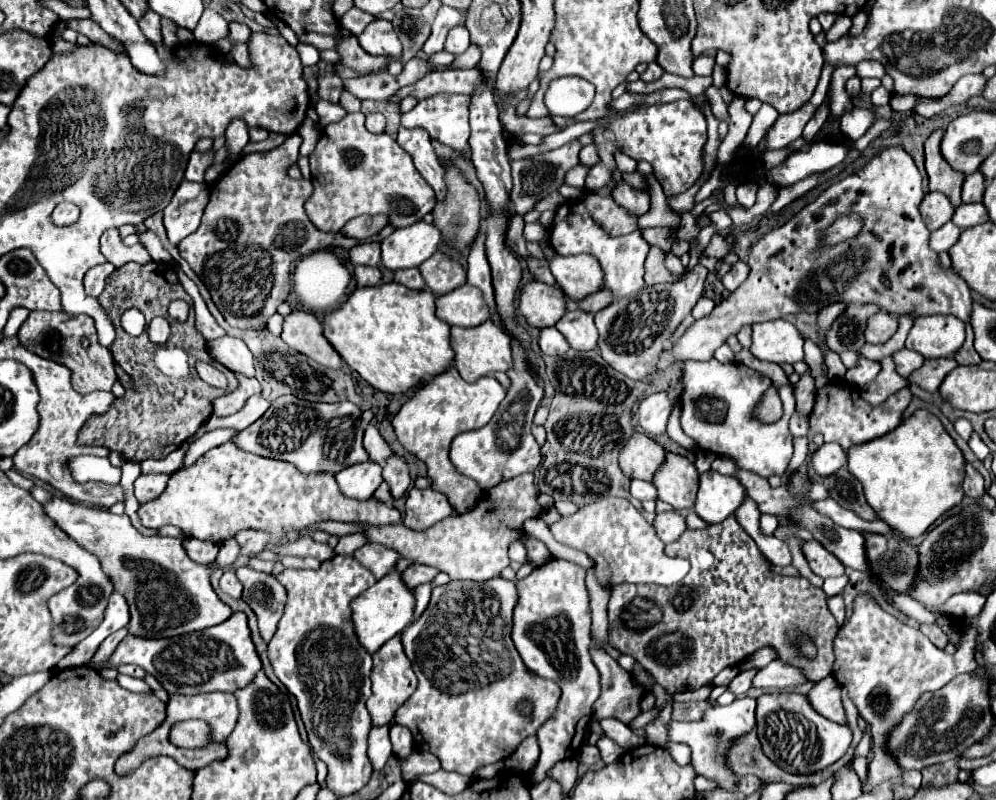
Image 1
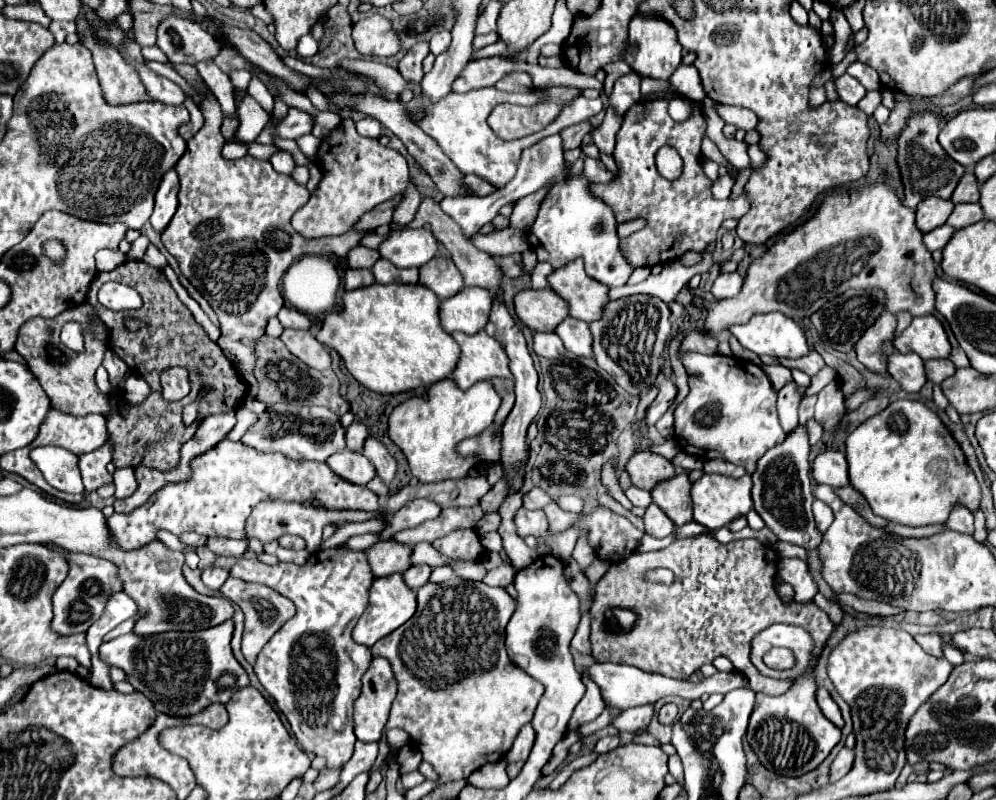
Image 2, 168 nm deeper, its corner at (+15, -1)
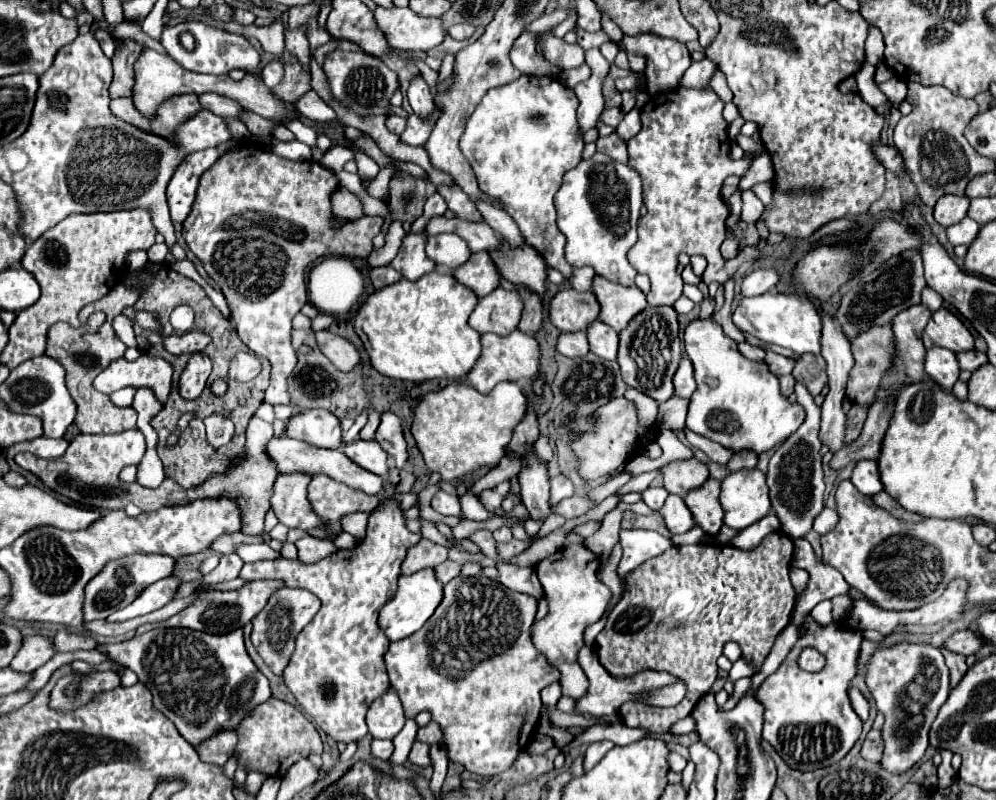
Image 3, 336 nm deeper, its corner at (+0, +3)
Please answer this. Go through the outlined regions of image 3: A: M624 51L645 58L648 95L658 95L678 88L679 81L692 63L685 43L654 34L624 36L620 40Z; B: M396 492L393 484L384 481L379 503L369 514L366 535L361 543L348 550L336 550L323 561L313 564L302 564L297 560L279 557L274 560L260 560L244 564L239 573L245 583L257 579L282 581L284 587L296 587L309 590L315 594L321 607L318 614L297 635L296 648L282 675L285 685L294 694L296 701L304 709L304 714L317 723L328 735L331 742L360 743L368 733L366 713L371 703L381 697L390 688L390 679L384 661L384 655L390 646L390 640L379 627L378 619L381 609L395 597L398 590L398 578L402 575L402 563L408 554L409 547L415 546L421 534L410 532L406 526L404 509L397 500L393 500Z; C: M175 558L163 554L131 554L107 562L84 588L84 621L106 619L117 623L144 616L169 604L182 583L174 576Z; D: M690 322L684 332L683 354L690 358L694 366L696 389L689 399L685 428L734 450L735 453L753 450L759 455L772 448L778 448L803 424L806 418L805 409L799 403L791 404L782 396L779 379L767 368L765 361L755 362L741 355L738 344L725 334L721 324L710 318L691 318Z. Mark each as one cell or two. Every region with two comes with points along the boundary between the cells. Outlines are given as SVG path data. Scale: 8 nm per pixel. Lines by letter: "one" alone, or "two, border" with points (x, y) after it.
A: one
B: one
C: two, border (172, 575), (149, 584), (126, 606), (116, 609), (106, 619)
D: one

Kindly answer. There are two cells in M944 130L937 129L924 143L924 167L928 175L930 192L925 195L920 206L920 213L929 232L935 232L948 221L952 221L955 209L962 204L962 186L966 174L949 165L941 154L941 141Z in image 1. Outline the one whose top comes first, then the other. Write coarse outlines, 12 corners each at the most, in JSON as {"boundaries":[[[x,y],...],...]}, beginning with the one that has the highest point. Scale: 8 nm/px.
{"boundaries":[[[944,130],[924,143],[930,192],[956,208],[962,204],[966,174],[941,154]],[[929,192],[920,213],[929,232],[952,221],[956,207],[944,193]]]}

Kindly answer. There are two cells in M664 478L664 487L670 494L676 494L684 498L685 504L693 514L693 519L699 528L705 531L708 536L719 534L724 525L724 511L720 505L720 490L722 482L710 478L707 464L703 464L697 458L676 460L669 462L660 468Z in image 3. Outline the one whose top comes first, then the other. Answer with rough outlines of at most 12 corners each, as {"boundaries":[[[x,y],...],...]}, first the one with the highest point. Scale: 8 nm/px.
{"boundaries":[[[697,458],[660,468],[664,487],[685,498],[710,479]],[[719,480],[684,498],[696,525],[711,537],[724,525]]]}

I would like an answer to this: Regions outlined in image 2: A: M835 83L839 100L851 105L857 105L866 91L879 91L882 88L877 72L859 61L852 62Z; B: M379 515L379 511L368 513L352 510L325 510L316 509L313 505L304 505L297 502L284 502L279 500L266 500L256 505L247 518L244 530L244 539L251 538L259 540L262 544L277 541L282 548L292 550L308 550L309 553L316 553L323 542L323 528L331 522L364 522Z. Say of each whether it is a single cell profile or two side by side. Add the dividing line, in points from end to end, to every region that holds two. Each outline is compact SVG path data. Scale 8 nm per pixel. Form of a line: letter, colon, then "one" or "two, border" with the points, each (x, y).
A: two, border (846, 73), (851, 75), (866, 90)
B: two, border (276, 540), (285, 533), (295, 534), (300, 536), (305, 542), (305, 549)

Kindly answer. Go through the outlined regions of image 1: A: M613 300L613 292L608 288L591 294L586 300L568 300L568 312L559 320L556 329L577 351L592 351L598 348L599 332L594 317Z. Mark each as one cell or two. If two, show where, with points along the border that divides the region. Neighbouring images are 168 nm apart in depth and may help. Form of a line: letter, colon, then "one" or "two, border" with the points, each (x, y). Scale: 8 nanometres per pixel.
A: two, border (568, 311), (583, 309), (594, 314)

